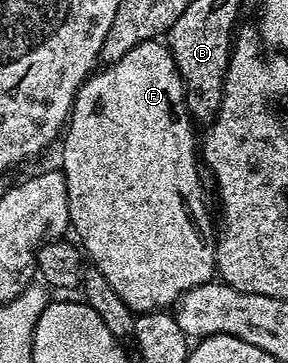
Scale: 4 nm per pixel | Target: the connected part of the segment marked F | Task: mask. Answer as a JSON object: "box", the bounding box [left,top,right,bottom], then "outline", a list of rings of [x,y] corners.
{"box":[59,39,217,314],"outline":[[[155,39],[127,50],[127,54],[120,58],[119,62],[102,67],[96,74],[90,75],[77,92],[77,98],[73,101],[71,119],[63,132],[65,149],[61,152],[59,168],[65,173],[67,182],[69,223],[72,231],[74,233],[77,231],[78,238],[85,243],[83,252],[88,259],[89,256],[93,259],[90,260],[92,267],[101,271],[103,278],[111,282],[111,290],[115,290],[115,294],[119,294],[119,298],[123,298],[123,302],[135,314],[168,309],[176,305],[177,301],[186,296],[192,288],[210,283],[215,276],[217,267],[215,224],[214,221],[213,224],[209,221],[209,212],[205,209],[205,196],[201,193],[201,176],[197,173],[199,148],[198,145],[197,148],[193,145],[193,130],[195,130],[195,124],[190,119],[188,108],[185,105],[184,83],[181,81],[180,72],[176,68],[168,47],[160,39]]]}

